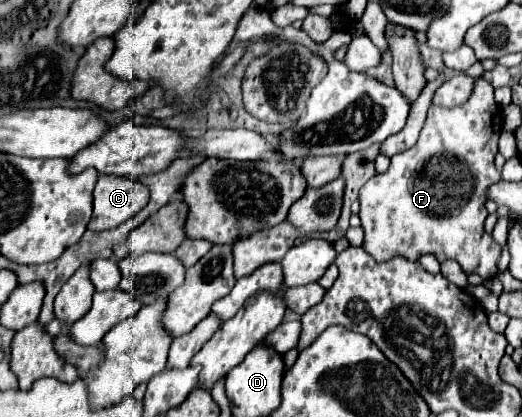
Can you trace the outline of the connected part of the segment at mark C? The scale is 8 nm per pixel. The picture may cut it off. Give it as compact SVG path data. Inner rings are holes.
M100 175L94 189L94 215L90 221L92 231L118 227L146 207L150 191L138 179Z

